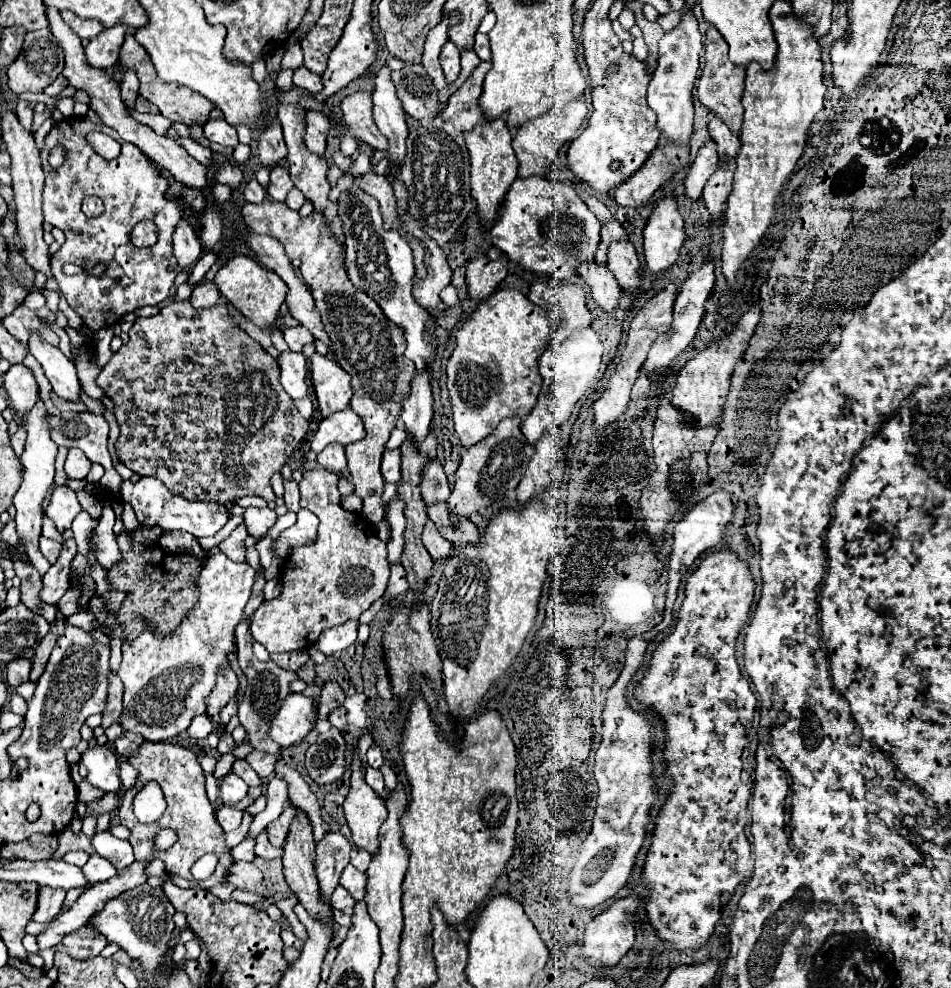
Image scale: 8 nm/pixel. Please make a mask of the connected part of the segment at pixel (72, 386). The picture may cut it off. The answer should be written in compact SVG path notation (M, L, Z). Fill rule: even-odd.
M31 332L27 348L35 356L35 360L43 366L43 372L45 372L47 380L51 382L53 392L65 400L77 402L81 384L77 378L75 364L69 362L59 348L41 340L41 336L37 332Z

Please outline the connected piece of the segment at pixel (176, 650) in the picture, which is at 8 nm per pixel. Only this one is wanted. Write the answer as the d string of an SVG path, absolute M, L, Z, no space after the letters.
M222 552L209 556L203 562L203 568L199 576L195 578L195 588L199 592L199 600L193 606L191 612L183 618L183 622L171 630L167 636L153 634L151 626L145 626L143 632L123 642L123 662L117 670L119 678L125 684L125 696L123 696L123 714L121 714L121 726L129 732L139 734L145 740L151 742L163 742L169 738L175 738L179 732L187 730L191 720L205 712L205 696L215 686L215 676L219 666L229 666L227 654L235 652L235 626L241 620L243 608L251 596L255 572L247 564L231 562Z

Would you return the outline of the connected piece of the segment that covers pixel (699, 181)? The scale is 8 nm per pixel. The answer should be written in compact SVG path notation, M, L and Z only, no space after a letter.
M713 140L705 142L699 148L697 158L689 166L689 172L687 172L687 178L685 178L685 192L687 192L689 198L697 200L703 194L703 186L709 180L709 176L715 172L717 160L719 160L717 144Z

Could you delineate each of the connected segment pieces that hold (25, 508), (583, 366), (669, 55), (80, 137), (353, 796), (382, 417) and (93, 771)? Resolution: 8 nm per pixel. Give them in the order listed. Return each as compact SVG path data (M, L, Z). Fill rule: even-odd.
M39 402L25 414L23 422L25 422L25 430L27 430L27 442L25 442L25 452L21 456L21 462L25 466L25 474L23 474L23 482L13 498L13 504L17 508L17 530L15 530L15 522L13 518L3 526L1 530L1 540L7 542L9 546L17 546L19 542L23 544L23 552L29 560L29 564L43 576L47 572L47 568L51 566L47 562L47 558L41 554L39 550L39 538L41 538L41 526L43 526L43 496L49 490L49 486L53 484L53 476L55 476L55 456L57 456L57 444L51 440L51 428L49 428L49 412L45 408L45 404ZM19 532L19 538L17 538Z
M591 326L573 332L563 342L551 342L545 348L545 352L539 358L539 374L543 378L539 400L521 426L525 438L531 444L535 444L551 426L561 426L563 422L569 420L579 398L589 394L597 378L601 376L601 356L603 356L603 344L599 334L591 330Z
M689 8L681 16L681 22L673 30L665 32L663 38L659 40L657 70L653 72L653 78L647 90L647 104L657 112L657 126L663 138L683 146L689 144L689 136L693 132L693 88L695 88L695 78L699 70L701 48L703 48L703 42L701 42L697 18Z
M89 110L81 118L79 116L71 116L71 118L65 118L65 120L57 122L53 126L53 130L49 132L49 136L45 138L45 148L41 150L41 162L43 162L43 172L45 172L43 218L51 226L63 230L65 238L67 238L65 244L61 246L61 250L51 256L51 270L53 270L53 276L57 278L59 288L61 288L63 296L67 298L69 306L83 318L83 324L89 330L97 332L101 328L111 328L113 324L119 324L119 320L125 314L135 312L141 306L163 302L169 296L169 288L173 286L175 276L181 272L181 268L179 268L179 264L177 264L177 260L175 260L175 256L171 252L171 236L173 236L175 224L181 218L181 208L179 208L177 200L167 198L167 188L169 186L167 186L167 178L163 176L161 168L155 162L147 160L147 156L143 156L143 152L139 152L139 148L135 148L133 144L125 144L123 140L119 140L117 132L113 128L107 128L93 110ZM91 130L99 130L99 132L109 134L111 138L115 138L121 144L121 154L115 160L101 158L91 148L91 144L87 142L87 134ZM59 144L65 148L65 162L59 168L51 168L49 162L47 162L47 158L49 158L51 148L55 148ZM87 194L95 194L95 196L99 196L103 200L105 212L99 218L87 218L81 212L81 200ZM141 220L153 220L157 224L157 228L159 228L159 240L157 240L155 248L135 248L131 244L129 232ZM67 262L79 264L79 266L95 266L99 262L105 262L107 264L107 272L101 278L89 276L85 272L77 274L77 276L67 276L61 270L63 264L67 264Z
M355 746L351 762L351 790L343 802L343 810L353 832L353 842L359 848L375 854L379 848L379 826L387 818L387 808L385 800L367 786L363 776L365 772L361 768L361 758Z
M267 194L263 204L245 202L241 208L241 216L253 232L277 238L291 260L303 260L301 276L305 278L313 294L325 332L335 346L335 360L345 372L351 372L353 398L349 406L363 418L367 432L363 440L345 446L351 482L355 486L355 494L363 500L361 516L371 524L379 524L385 512L381 504L385 482L379 472L379 460L383 454L383 446L389 440L391 430L395 428L395 422L403 408L403 400L409 394L409 384L415 376L415 364L411 364L411 360L403 356L403 328L391 324L391 320L383 316L379 304L375 304L375 300L371 300L363 290L355 288L347 274L339 268L339 244L331 240L331 232L327 232L327 222L323 220L323 216L319 216L319 212L299 216L285 202L271 200Z
M95 744L93 748L87 748L81 754L79 762L89 770L87 780L95 788L99 788L103 792L119 792L119 788L121 788L119 764L117 764L115 750L111 746Z

